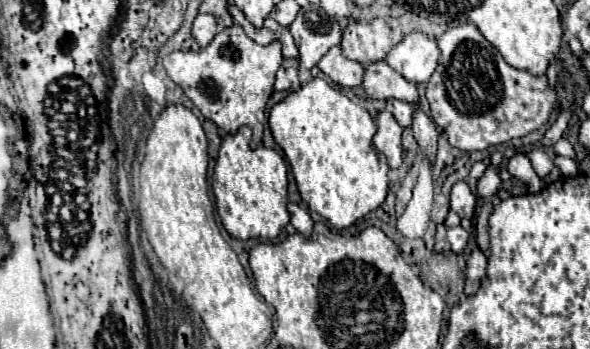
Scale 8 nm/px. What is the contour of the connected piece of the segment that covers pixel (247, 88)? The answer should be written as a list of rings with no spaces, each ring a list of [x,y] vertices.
[[[236,25],[220,31],[214,41],[200,51],[174,51],[162,59],[168,77],[184,89],[202,115],[214,121],[222,133],[234,135],[242,125],[248,125],[254,133],[252,147],[262,143],[264,111],[274,91],[274,75],[282,61],[278,41],[258,45],[250,37],[238,37]]]

